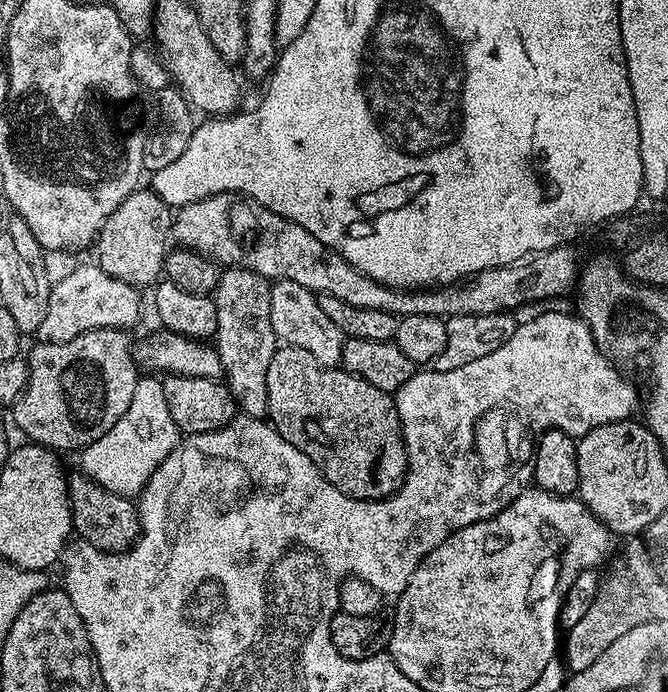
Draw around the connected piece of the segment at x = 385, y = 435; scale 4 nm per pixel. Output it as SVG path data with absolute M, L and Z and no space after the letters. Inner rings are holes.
M280 346L272 357L270 368L267 371L266 402L268 403L266 416L272 427L275 428L278 434L282 434L282 438L286 438L286 442L290 442L290 446L302 450L302 454L306 454L306 458L310 458L310 462L317 468L321 476L326 477L333 488L344 492L354 500L387 500L393 492L400 489L400 484L404 481L404 475L408 472L408 455L404 445L404 435L400 429L396 401L389 393L378 390L378 386L370 386L370 382L358 378L353 372L345 372L343 367L323 368L314 358L314 354L310 354L310 350Z

